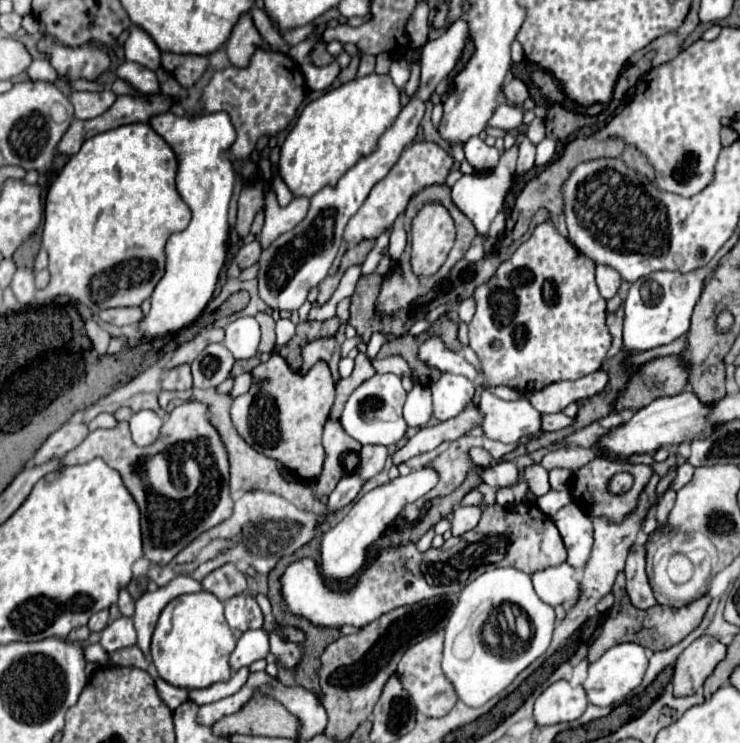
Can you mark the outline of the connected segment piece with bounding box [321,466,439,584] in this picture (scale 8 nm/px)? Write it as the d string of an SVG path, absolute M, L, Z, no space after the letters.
M425 466L419 470L409 472L407 476L399 476L395 480L391 480L389 484L377 486L375 490L367 492L363 498L359 498L355 502L355 506L351 508L351 512L331 530L327 530L323 534L323 542L321 542L321 568L327 580L339 584L339 582L347 582L349 578L357 576L365 564L367 564L367 550L369 546L373 546L379 536L385 532L385 528L403 512L403 508L415 500L419 500L421 496L425 496L429 490L433 490L439 482L439 474Z

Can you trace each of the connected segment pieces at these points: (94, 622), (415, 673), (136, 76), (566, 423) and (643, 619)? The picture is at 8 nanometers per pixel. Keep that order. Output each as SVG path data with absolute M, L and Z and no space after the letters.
M101 610L101 612L93 614L91 620L89 620L89 624L87 624L89 630L91 632L101 632L107 626L107 618L109 618L109 610Z
M444 629L437 630L433 636L427 636L419 644L411 646L399 662L397 676L403 684L403 688L409 692L409 698L413 704L413 714L420 714L426 718L441 718L441 716L449 714L457 702L453 684L449 684L449 680L441 672L441 652L444 649L444 641Z
M125 62L116 70L117 77L129 82L135 90L143 92L143 94L159 94L159 80L157 74L149 68L143 68L141 64L133 64L133 62Z
M559 412L559 414L543 416L543 426L541 428L543 428L543 432L555 432L555 430L569 428L573 422L575 422L575 418L569 418L563 412Z
M623 572L617 574L617 580L615 580L615 586L613 586L613 596L615 596L615 604L609 612L609 618L605 620L603 628L601 628L601 634L599 638L591 644L589 648L589 662L597 660L601 654L605 654L611 646L615 644L621 644L621 642L637 642L641 644L643 648L649 648L649 650L667 650L671 648L673 644L681 642L689 632L693 632L697 628L697 624L703 620L703 614L711 602L711 596L705 594L693 602L689 602L687 606L683 608L665 608L665 606L653 606L649 608L647 612L637 612L637 608L633 608L633 604L629 602L627 598L627 592L625 592L625 576Z

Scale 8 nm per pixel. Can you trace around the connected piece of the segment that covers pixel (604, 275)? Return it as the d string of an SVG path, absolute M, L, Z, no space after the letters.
M603 264L597 266L597 286L599 286L599 292L605 300L609 300L617 294L619 284L621 284L621 274L615 268L609 268Z

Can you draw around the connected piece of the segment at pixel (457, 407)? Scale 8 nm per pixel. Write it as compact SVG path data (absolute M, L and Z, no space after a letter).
M445 372L431 386L431 394L433 394L433 416L443 422L457 416L465 408L465 404L473 400L475 384L465 376Z

